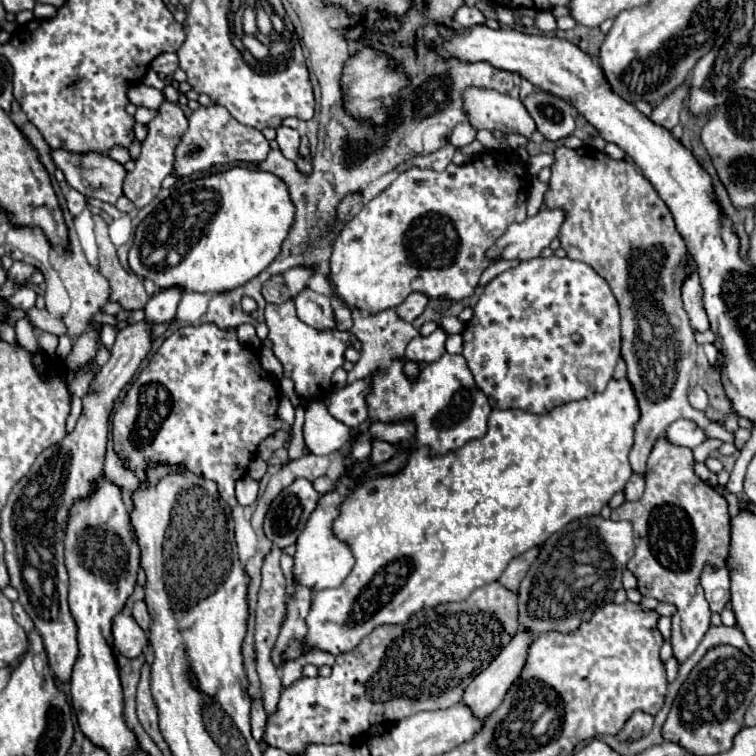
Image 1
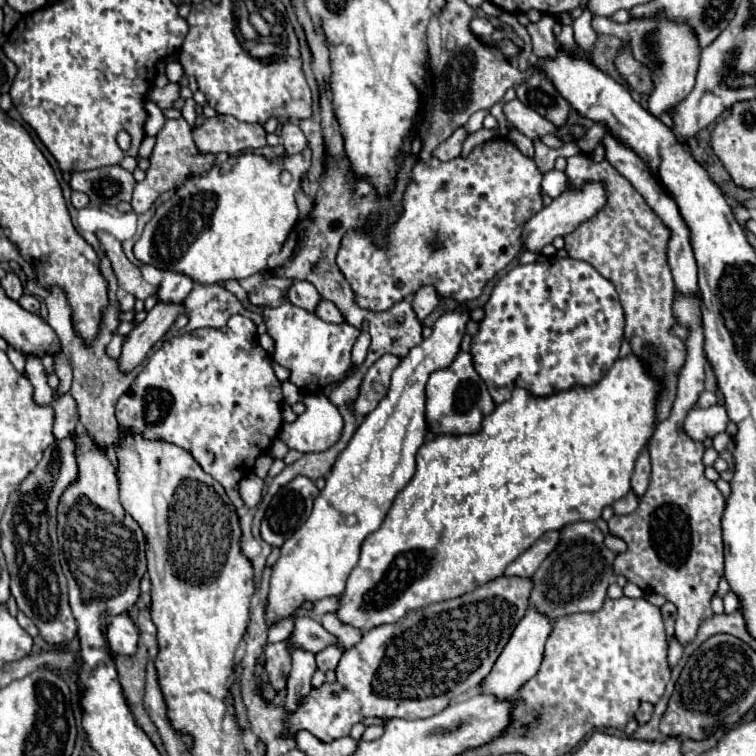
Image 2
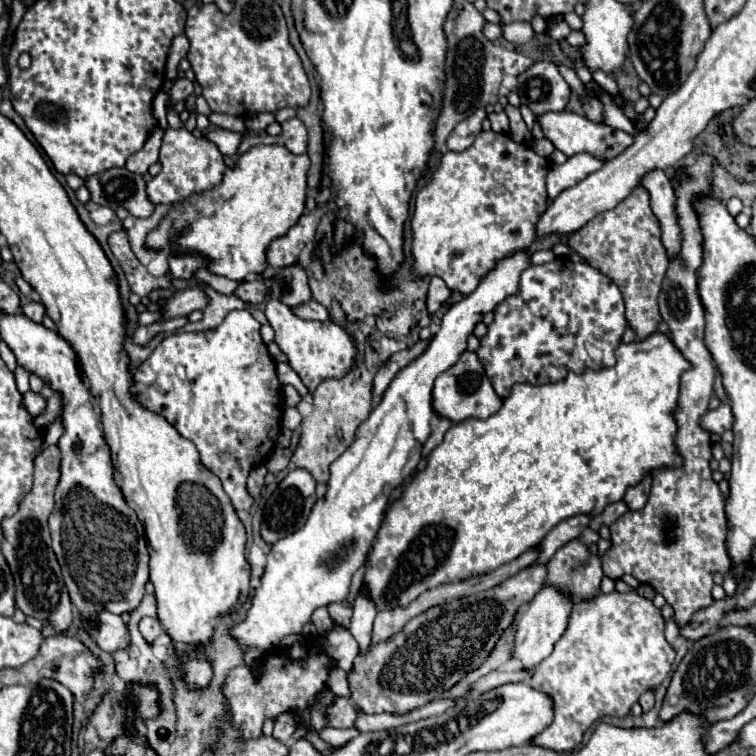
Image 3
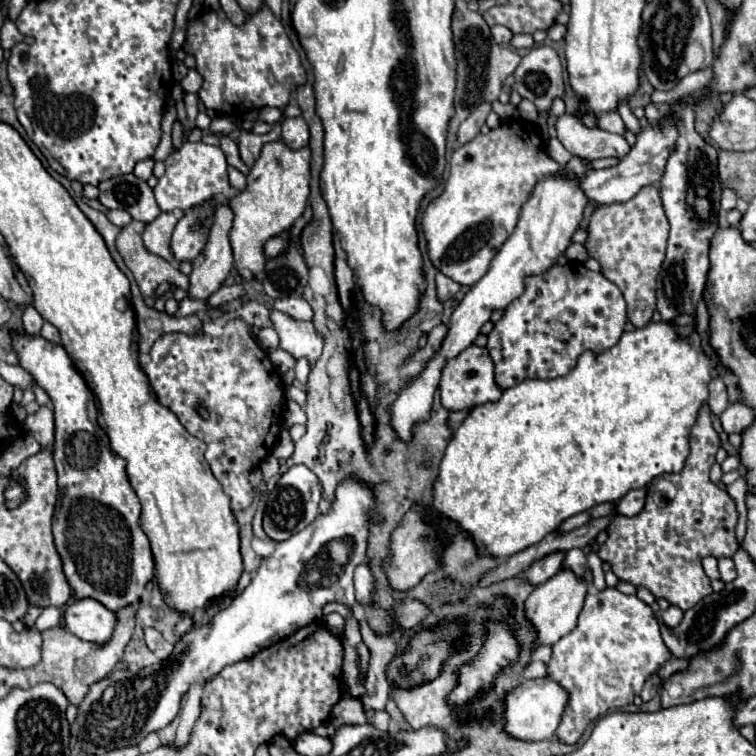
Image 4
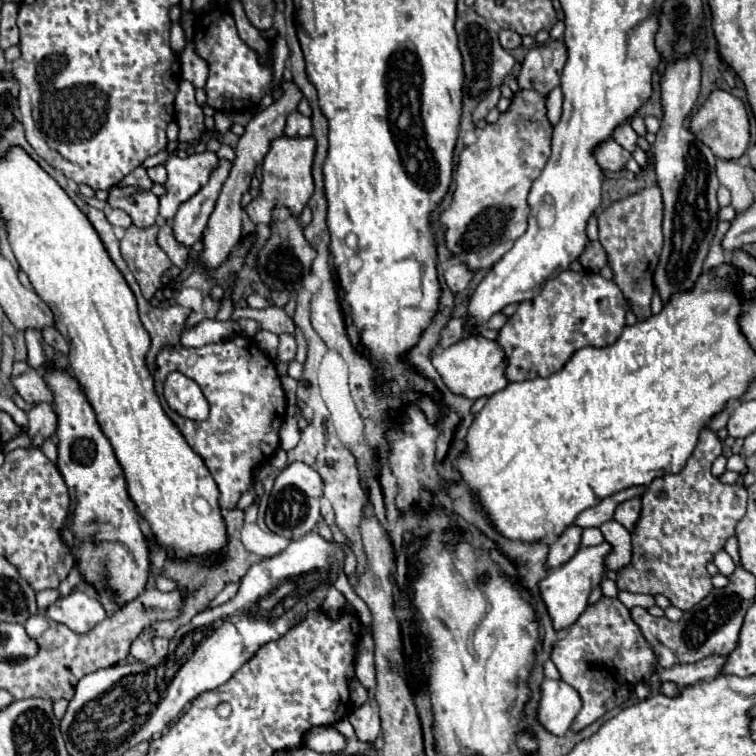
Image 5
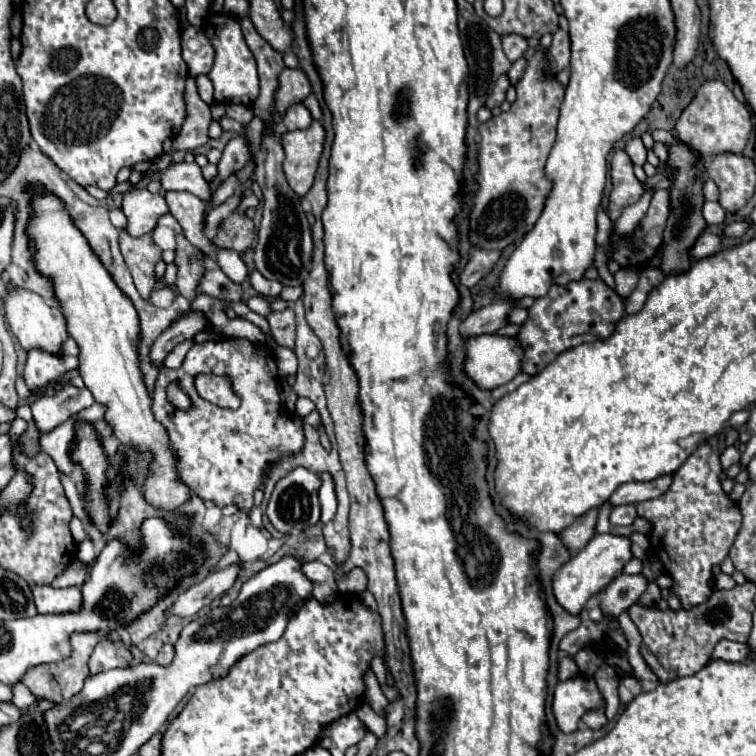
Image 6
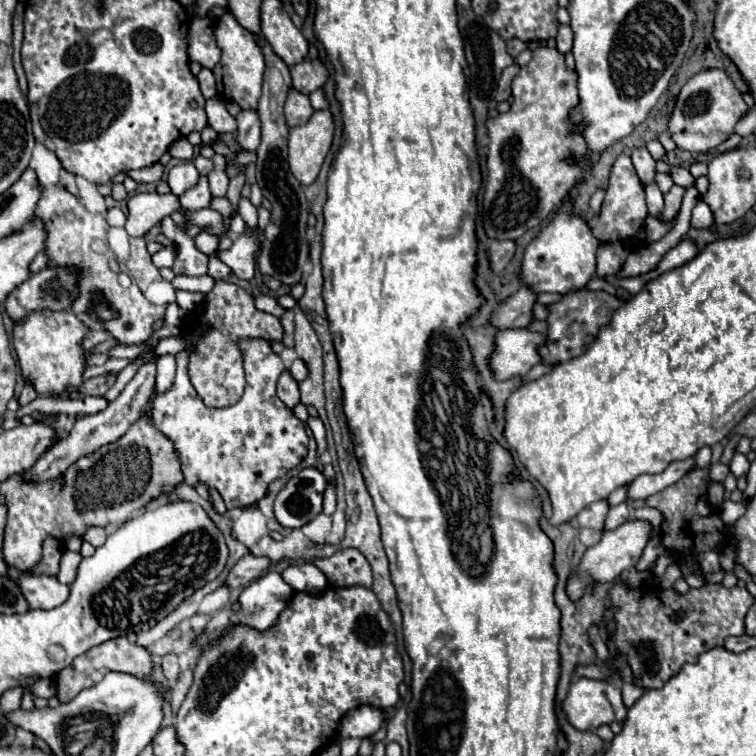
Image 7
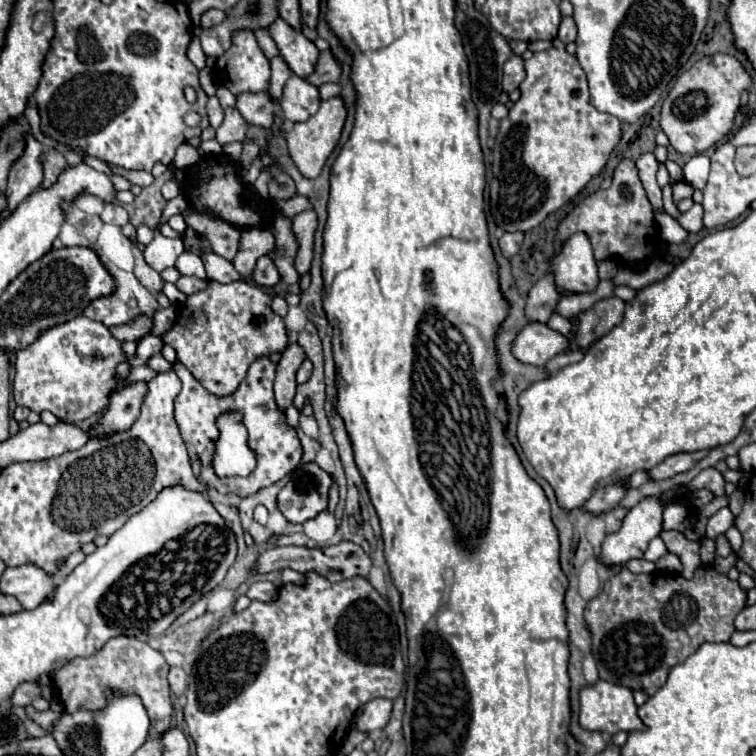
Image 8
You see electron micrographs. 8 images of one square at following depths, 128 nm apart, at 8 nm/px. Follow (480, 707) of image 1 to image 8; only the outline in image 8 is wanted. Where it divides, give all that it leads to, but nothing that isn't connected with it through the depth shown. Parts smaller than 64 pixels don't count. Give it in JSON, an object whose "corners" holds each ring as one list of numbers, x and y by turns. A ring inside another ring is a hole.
{"corners":[[644,498,628,510,622,528,606,534,598,560,604,566,624,566,628,560,642,558,648,542,662,532,662,510,660,498]]}

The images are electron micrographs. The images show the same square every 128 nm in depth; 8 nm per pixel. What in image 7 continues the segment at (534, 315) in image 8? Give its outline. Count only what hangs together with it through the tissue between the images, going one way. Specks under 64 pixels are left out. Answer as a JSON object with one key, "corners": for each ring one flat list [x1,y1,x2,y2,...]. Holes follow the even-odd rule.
{"corners":[[522,286,518,292,508,296,492,314,490,324,506,330,506,328,526,328,532,322,532,306,536,304,536,294]]}

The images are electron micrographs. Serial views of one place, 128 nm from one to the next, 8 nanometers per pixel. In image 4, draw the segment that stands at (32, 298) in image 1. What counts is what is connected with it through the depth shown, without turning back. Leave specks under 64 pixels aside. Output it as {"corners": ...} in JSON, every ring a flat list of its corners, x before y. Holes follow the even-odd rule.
{"corners":[[30,304,30,306,26,306,26,310,24,310,24,330,26,330,26,334,32,334,32,336,36,336,38,332,40,332,40,328,42,328,42,316,38,314,38,310]]}

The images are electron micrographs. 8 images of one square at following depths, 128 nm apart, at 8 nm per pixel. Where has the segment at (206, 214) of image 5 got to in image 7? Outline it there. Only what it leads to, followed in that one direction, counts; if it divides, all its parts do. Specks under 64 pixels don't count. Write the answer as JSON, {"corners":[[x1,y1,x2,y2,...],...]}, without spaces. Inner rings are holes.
{"corners":[[242,110,238,114,238,144,244,152,254,152,260,144,260,120,252,110]]}

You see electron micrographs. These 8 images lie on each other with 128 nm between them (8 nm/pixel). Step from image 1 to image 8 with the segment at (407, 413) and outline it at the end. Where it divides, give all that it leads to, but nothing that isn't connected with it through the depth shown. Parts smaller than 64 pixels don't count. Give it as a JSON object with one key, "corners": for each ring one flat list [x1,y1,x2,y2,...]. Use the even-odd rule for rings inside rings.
{"corners":[[526,324,512,342,516,360,532,366,544,366,550,358,568,348,568,338,550,330,546,324]]}

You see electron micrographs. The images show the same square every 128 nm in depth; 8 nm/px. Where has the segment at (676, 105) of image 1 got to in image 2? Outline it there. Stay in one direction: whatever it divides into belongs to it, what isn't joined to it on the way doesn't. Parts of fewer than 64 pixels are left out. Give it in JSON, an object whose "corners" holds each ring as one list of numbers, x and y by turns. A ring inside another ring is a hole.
{"corners":[[594,18,592,28,598,34,614,34,620,40,628,40,630,48,636,56,636,60,644,62,652,70,652,80,656,84,650,100,648,100,648,110,654,116,660,116,664,112,670,112,688,92,694,88,694,78,698,70,698,58,700,58,700,48,696,34,684,26,670,22,666,18,656,18,656,20,628,20,624,24,610,22,608,18]]}

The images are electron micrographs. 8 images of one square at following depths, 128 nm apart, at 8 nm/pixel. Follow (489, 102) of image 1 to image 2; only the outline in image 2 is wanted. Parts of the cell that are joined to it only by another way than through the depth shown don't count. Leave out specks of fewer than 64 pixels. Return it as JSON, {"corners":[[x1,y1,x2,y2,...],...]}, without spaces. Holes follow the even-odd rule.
{"corners":[[518,98,504,102,502,104,506,122,510,128,518,130,520,134,528,136,528,138,542,138,544,134,556,134,556,128,538,112,534,112,532,108,524,106]]}

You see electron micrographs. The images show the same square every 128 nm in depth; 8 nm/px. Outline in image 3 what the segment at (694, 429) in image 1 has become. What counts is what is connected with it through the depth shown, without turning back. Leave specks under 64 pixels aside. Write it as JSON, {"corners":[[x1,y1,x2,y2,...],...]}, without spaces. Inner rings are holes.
{"corners":[[720,404,718,408,708,410,708,412,700,418,698,424,700,424,706,432,710,432,710,434,722,434,722,432,726,432,726,430,732,428,732,420,734,420,734,416,732,416,730,406,728,406,728,404]]}

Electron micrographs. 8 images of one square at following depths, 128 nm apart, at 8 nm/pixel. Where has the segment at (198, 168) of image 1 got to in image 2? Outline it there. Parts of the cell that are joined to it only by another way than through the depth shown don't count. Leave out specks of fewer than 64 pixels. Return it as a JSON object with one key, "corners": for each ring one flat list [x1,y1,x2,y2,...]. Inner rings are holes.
{"corners":[[216,114,214,118,204,118,204,122,200,126,194,126,192,138,194,138,194,144,200,154,214,154,214,156,220,152,240,154,244,150,256,150,256,148,266,146,266,132,260,124,238,122,234,116,222,116,222,114]]}

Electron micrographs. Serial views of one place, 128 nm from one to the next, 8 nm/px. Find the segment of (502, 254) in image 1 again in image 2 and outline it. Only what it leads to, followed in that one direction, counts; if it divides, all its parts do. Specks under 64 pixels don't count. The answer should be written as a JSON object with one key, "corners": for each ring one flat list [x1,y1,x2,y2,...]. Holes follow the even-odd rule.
{"corners":[[592,182,592,184,586,184,582,188,582,192,562,192,558,198,552,200,550,206,542,208,536,216,532,216,528,222,524,222,524,228,522,228,522,244,526,250,530,252,542,252,542,248,546,244,550,244,556,236,566,236,570,234,572,230,576,230,578,224,590,220,602,206,606,204,606,194,604,194,604,186,598,184,598,182]]}

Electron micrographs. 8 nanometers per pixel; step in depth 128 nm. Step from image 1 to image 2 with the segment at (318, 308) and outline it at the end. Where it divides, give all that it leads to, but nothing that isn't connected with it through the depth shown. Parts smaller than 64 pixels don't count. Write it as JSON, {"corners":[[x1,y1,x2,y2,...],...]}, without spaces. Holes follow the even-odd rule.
{"corners":[[296,280,294,286,288,290,288,300,298,306,298,308,304,308,308,312,314,312,316,306,320,304,322,296,318,294,318,290,306,282,306,280]]}

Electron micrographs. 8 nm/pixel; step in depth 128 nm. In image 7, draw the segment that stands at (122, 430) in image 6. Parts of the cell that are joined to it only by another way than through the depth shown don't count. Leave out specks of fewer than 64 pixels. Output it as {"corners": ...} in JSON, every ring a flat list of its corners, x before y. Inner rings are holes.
{"corners":[[94,292,94,298,92,298,90,310,88,310,88,318,94,320,94,322,106,322,106,320,112,320,116,316,118,316,118,312,114,308,110,308,104,294]]}

